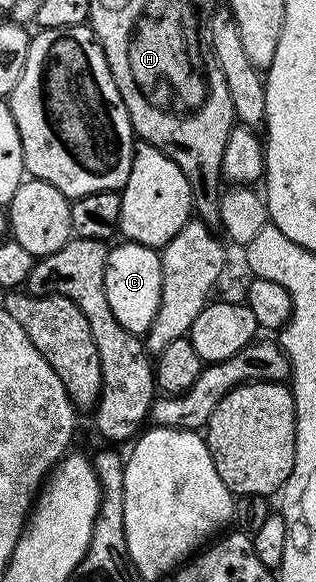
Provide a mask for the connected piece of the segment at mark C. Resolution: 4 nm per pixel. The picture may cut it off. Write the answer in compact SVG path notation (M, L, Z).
M119 241L114 246L107 252L105 265L105 297L109 297L109 309L113 309L113 317L117 317L125 329L134 335L146 336L161 305L160 252L130 241Z

